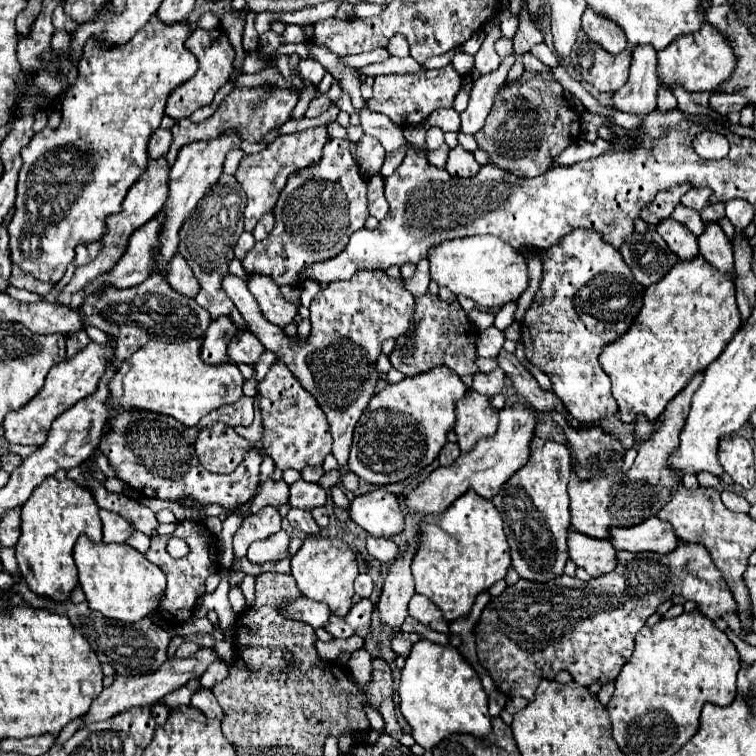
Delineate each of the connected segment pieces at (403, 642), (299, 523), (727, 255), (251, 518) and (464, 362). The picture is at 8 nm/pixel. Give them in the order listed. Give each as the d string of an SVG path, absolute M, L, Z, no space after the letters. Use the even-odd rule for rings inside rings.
M396 633L394 637L392 637L392 641L390 641L390 647L392 647L392 651L396 653L396 655L404 655L404 657L408 657L410 655L410 649L412 649L412 645L416 643L416 641L420 641L422 637L418 635L418 633Z
M290 509L290 513L286 515L286 519L290 521L292 527L304 531L306 535L318 535L318 533L320 533L320 527L314 523L310 511L304 511L304 509Z
M718 223L706 225L706 231L698 237L698 245L700 245L700 255L710 265L714 265L722 273L730 273L732 277L736 277L734 247L732 247L732 241L726 239Z
M264 507L256 515L248 515L242 521L238 533L234 535L234 557L236 559L246 557L246 551L254 541L268 539L280 529L282 529L282 517L274 507Z
M430 291L424 295L416 295L414 301L416 301L416 307L412 317L412 327L406 335L396 339L394 351L388 355L392 367L412 377L412 375L430 371L438 365L446 365L470 389L472 377L478 373L478 367L474 363L478 329L472 325L466 311L458 303L446 303L438 295L432 295Z

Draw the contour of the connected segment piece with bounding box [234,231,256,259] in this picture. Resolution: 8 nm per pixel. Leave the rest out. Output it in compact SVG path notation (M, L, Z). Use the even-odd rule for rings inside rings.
M242 233L240 235L240 239L238 239L238 243L236 243L236 247L234 247L234 255L238 257L238 259L242 259L252 247L254 247L254 243L256 243L256 239L254 239L254 235L252 233Z

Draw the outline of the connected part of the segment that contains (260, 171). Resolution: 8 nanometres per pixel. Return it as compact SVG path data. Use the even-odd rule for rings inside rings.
M314 127L314 129L306 129L300 133L292 133L292 135L280 135L274 143L270 143L264 151L256 153L256 155L244 155L238 171L236 171L236 181L242 185L244 193L246 193L246 209L244 209L244 227L246 231L254 231L258 219L272 211L280 191L284 189L288 177L304 167L310 167L314 163L318 163L318 159L322 157L322 147L328 141L328 133L326 127Z

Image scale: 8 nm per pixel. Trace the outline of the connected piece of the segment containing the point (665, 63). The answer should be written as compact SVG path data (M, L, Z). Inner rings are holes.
M704 23L702 29L694 35L678 37L674 43L670 43L670 47L666 47L666 51L658 51L658 79L660 85L666 89L674 89L676 85L680 85L690 93L714 93L716 87L730 77L732 69L734 53L730 51L726 37L720 31L714 31L714 27L708 27L708 23Z

